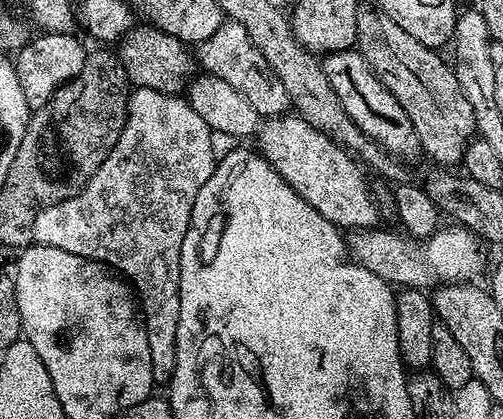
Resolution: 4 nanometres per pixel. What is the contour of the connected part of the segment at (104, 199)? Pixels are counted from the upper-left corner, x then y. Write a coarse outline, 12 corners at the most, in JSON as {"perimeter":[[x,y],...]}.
{"perimeter":[[135,88],[34,243],[98,260],[141,301],[170,385],[181,242],[217,163],[182,95]]}

